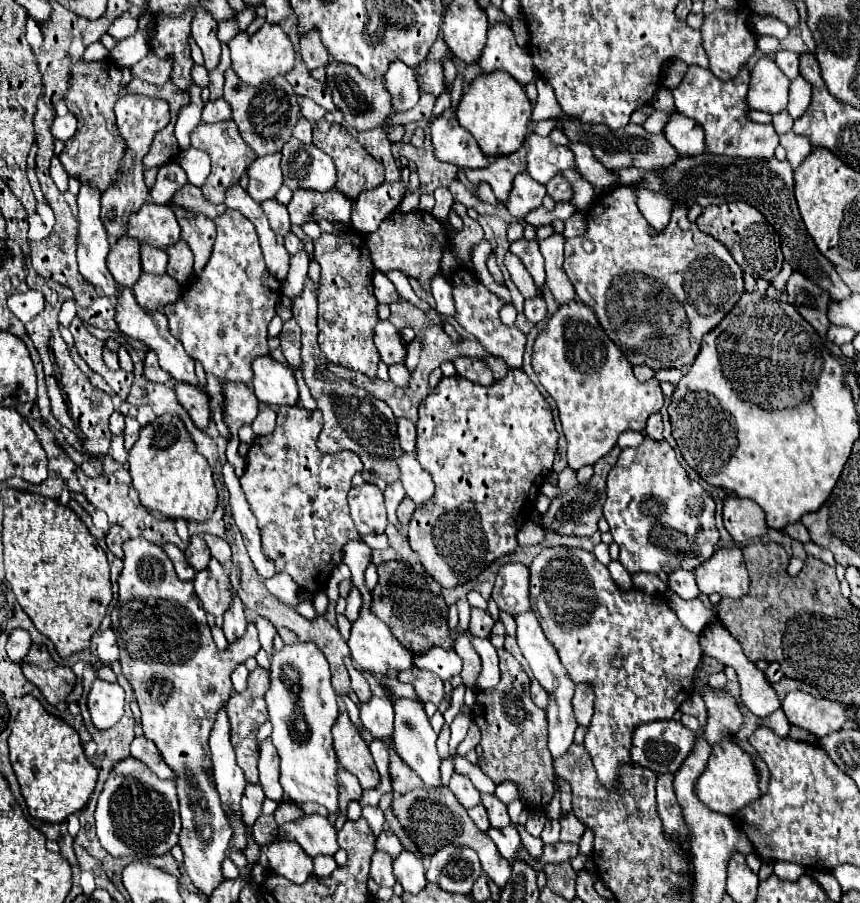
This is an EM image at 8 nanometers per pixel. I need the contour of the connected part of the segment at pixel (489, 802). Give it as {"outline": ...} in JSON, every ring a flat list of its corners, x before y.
{"outline":[[482,794,482,804,486,806,488,810,488,816,490,816,490,826,496,826,496,828,504,828,510,824,510,816,508,816,508,810,506,810,506,804,498,800,496,794]]}

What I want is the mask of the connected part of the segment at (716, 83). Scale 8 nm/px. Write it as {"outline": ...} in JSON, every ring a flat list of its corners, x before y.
{"outline":[[690,66,684,80,672,90,676,110,688,118,698,120,698,124,702,124,708,140,708,152,744,159,767,160,774,156,774,150,778,146,778,134,774,132,774,126,754,124,746,116,748,106,744,106,744,94,748,90,748,80,750,76,746,66,730,82,718,80,710,70]]}

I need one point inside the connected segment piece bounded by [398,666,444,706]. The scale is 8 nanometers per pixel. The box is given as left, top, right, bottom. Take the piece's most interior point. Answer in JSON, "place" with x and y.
{"place":[429,687]}

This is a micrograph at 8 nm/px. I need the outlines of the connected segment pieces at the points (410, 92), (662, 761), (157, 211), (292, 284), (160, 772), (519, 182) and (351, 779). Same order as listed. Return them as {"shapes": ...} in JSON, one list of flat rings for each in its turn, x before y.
{"shapes":[[[396,60,392,62,392,68,388,68,384,78,386,78,388,92,392,94,394,112,404,112,416,106,420,98,420,88,418,88,418,78,414,68]],[[658,720,658,722,638,726,634,734,634,744,632,744,632,758,636,758,636,764,644,768,648,766,656,774,664,774,664,772,674,774,694,750,696,736,698,736,696,732,688,730,682,722,676,722,676,720]],[[146,202,132,218,128,218,128,236,140,244,166,250,180,238,180,226,168,204]],[[300,252,290,258,290,272,282,280,282,294,286,298,296,300,298,294,302,294,304,282,308,278,308,262,310,262,310,256,306,252]],[[136,736,132,740,130,752,132,752,132,758,144,762,158,778,176,778,176,772,170,770,170,766,164,762,164,758,160,756,160,752,152,740,148,740,144,736]],[[528,172,518,174,516,180,514,180,512,194,510,194,510,200,508,200,506,208,514,218,522,220,526,214,530,214,532,210,542,206,544,194,546,194,544,184,538,184,536,180,532,180,528,176]],[[338,768,339,786,339,812,346,816,347,805,350,800,360,800,362,798,362,786,354,774,350,774,344,768]]]}

